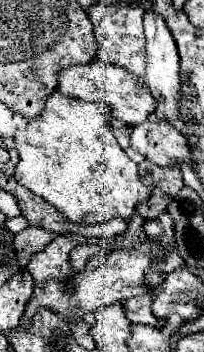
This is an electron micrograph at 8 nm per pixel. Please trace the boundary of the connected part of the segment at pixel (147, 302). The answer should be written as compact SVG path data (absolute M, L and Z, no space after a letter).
M146 293L146 297L140 297L140 301L124 301L126 317L128 317L133 324L144 323L144 325L150 325L150 327L154 327L154 329L162 327L162 325L164 325L164 319L156 319L156 317L152 315L152 309L150 309L154 298L154 294L153 297L148 297L148 293Z

